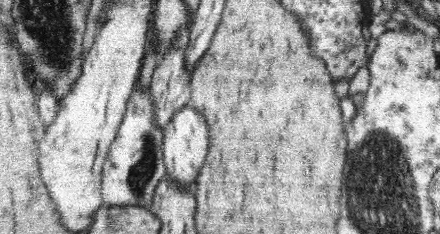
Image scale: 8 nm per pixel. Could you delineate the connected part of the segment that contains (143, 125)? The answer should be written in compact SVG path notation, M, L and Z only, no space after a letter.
M137 81L133 94L128 98L123 120L119 125L116 137L111 143L102 170L102 202L107 206L141 206L149 209L155 196L157 185L166 177L165 161L163 160L163 134L161 127L155 123L155 103L151 101L151 92L143 92Z

